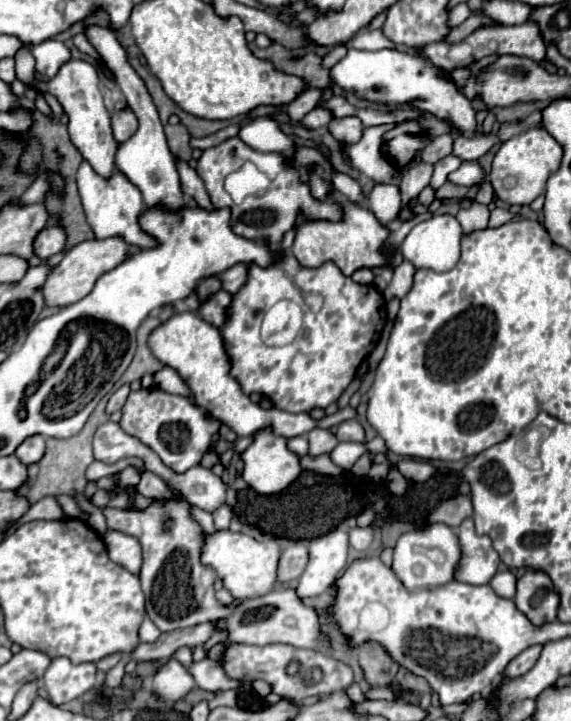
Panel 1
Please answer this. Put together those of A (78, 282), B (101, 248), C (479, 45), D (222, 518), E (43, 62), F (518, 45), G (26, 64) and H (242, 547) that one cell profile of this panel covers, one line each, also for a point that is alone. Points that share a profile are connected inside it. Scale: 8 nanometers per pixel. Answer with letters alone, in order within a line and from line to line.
A B
C F
D
E
G
H

